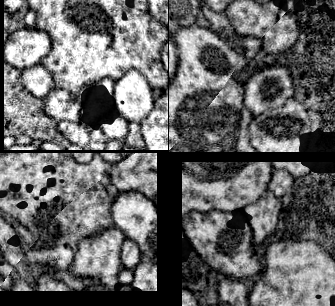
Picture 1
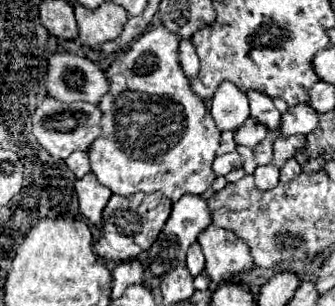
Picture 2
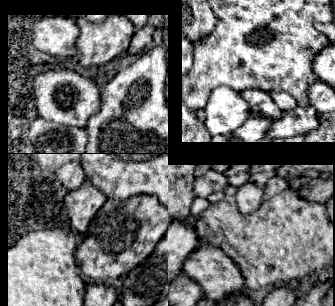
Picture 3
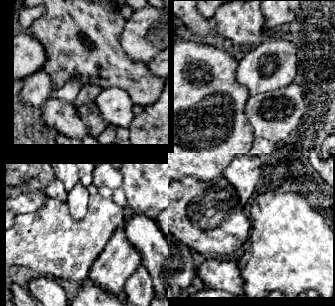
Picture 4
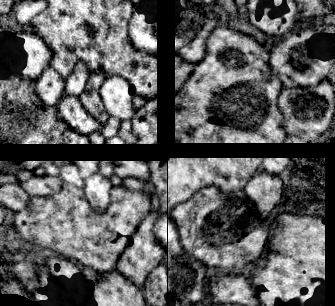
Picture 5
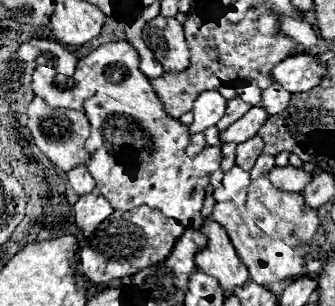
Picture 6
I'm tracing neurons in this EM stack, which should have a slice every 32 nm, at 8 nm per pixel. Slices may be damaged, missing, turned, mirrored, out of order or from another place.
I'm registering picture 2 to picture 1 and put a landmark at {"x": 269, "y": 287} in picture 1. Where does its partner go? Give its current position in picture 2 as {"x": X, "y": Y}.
{"x": 92, "y": 270}

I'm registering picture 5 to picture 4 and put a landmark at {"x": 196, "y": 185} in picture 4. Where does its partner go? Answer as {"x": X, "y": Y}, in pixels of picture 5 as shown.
{"x": 215, "y": 197}

